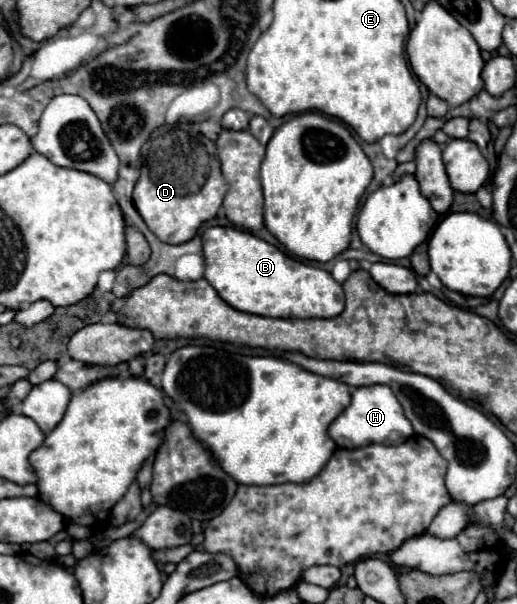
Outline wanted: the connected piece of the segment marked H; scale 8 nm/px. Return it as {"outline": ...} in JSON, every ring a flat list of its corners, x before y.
{"outline":[[372,384,372,386,356,388,356,392,352,392,350,406,344,408,344,412,330,424,328,434,338,448,356,450,370,444,398,446,414,434,414,428,412,424,408,424,408,418,404,416,404,410,396,400,394,392,384,384]]}

